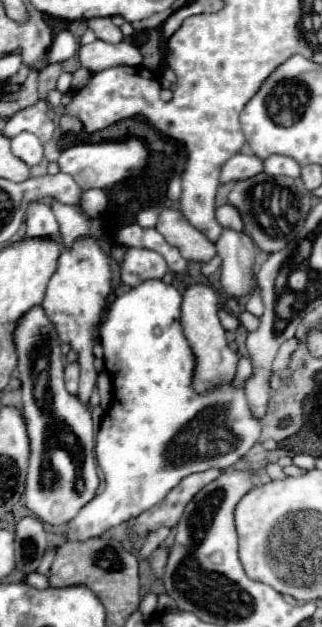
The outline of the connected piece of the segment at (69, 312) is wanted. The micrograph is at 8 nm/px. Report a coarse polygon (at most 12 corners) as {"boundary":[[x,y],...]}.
{"boundary":[[95,239],[63,249],[43,309],[79,355],[77,397],[95,387],[93,327],[111,291]]}

